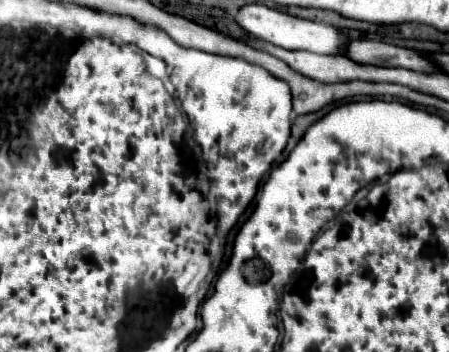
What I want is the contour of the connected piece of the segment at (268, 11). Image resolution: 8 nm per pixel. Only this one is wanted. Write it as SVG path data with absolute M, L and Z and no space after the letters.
M253 3L253 5L245 5L239 9L239 13L235 15L235 21L251 35L269 41L277 47L285 47L289 51L311 51L311 53L319 53L319 55L341 55L343 53L343 45L345 41L341 39L339 31L331 25L321 25L321 23L313 23L301 17L293 17L289 13L281 13L277 9Z

